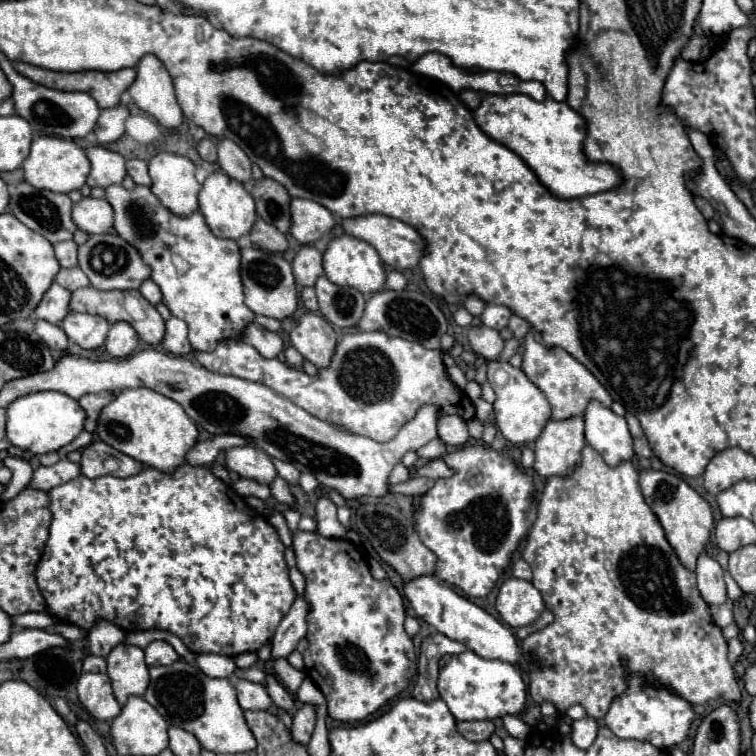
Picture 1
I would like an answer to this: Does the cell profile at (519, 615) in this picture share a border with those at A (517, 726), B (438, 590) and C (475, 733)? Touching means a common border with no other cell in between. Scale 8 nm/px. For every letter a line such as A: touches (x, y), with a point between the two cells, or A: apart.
A: apart
B: touches (503, 622)
C: apart

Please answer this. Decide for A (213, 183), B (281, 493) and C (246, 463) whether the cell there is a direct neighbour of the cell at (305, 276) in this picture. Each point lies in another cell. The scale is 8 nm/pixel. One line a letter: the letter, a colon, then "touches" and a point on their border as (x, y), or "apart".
A: apart
B: apart
C: apart

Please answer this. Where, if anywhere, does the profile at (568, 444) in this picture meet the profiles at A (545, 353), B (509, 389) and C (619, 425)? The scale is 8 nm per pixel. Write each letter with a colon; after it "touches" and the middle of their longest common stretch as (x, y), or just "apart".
A: touches (567, 418)
B: touches (541, 430)
C: touches (584, 429)

